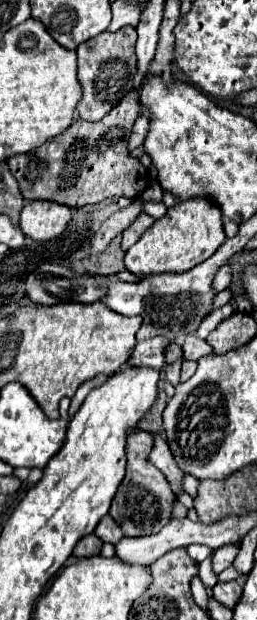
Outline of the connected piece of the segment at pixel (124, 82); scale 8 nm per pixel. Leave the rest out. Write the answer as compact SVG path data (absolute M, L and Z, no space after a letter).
M131 25L121 27L119 31L103 31L101 35L87 39L77 47L77 59L79 59L79 83L83 87L83 97L77 103L77 117L99 121L111 107L117 105L131 89L133 89L133 77L137 73L137 59L135 59L135 41L137 31Z

